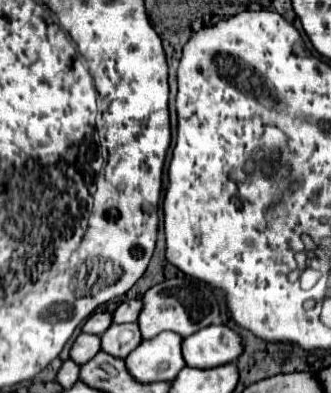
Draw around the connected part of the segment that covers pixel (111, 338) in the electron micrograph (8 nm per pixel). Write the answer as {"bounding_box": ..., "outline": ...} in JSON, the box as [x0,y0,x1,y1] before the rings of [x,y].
{"bounding_box":[101,324,141,358],"outline":[[[111,324],[111,328],[101,336],[101,350],[117,358],[127,358],[127,354],[135,350],[141,340],[137,324]]]}

